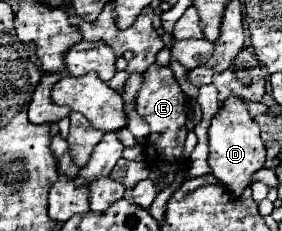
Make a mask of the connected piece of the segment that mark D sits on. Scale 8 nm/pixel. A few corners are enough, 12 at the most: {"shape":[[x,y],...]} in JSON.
{"shape":[[242,99],[212,117],[208,165],[234,197],[266,159]]}

